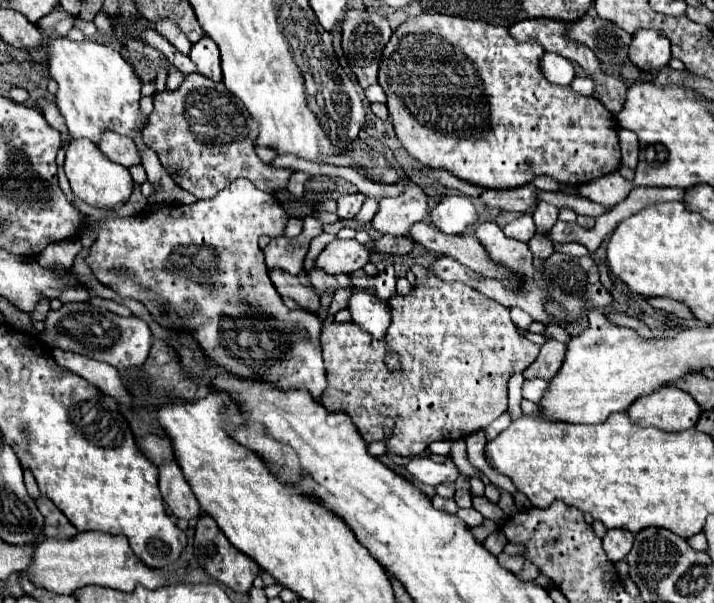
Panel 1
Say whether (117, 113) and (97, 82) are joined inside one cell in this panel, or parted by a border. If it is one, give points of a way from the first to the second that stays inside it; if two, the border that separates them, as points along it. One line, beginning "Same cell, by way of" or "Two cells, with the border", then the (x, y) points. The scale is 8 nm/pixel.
Same cell, by way of (113, 94)

